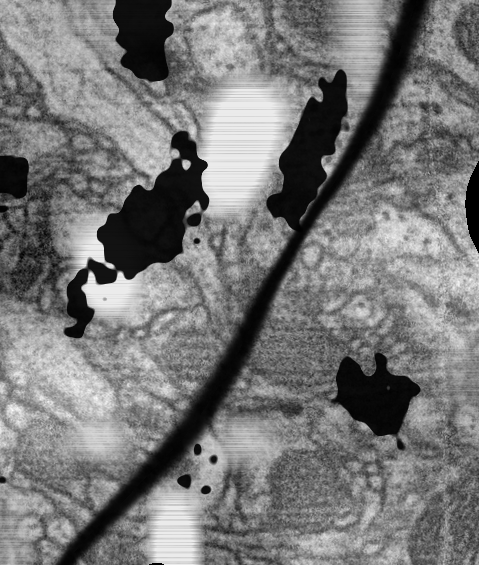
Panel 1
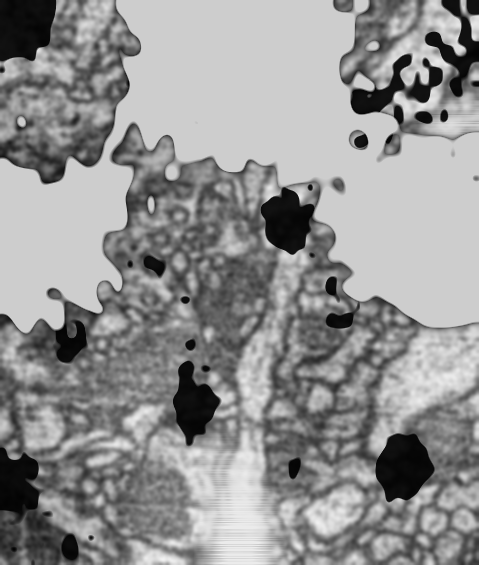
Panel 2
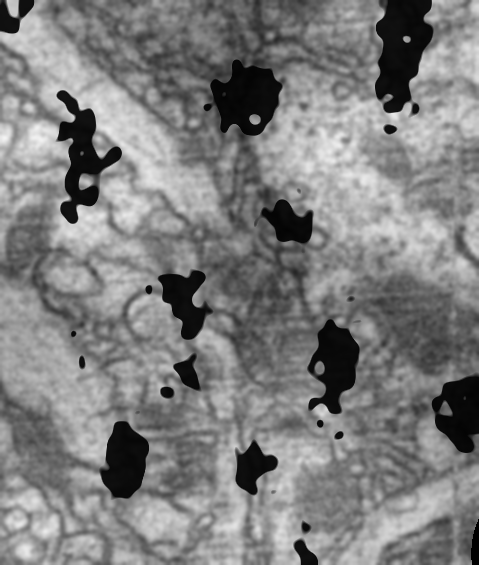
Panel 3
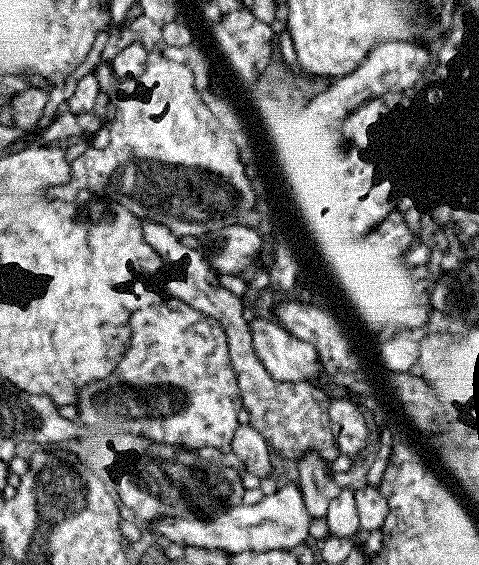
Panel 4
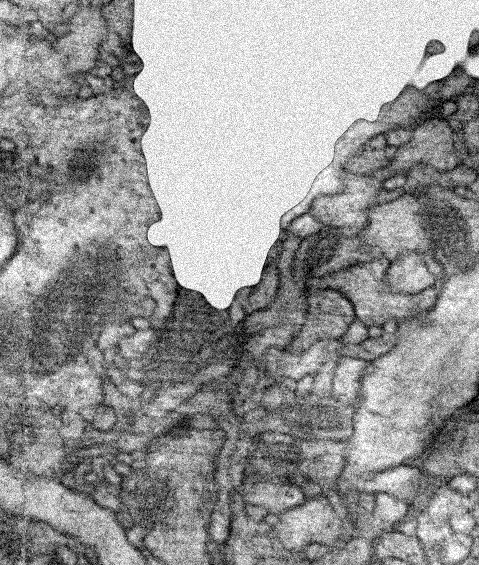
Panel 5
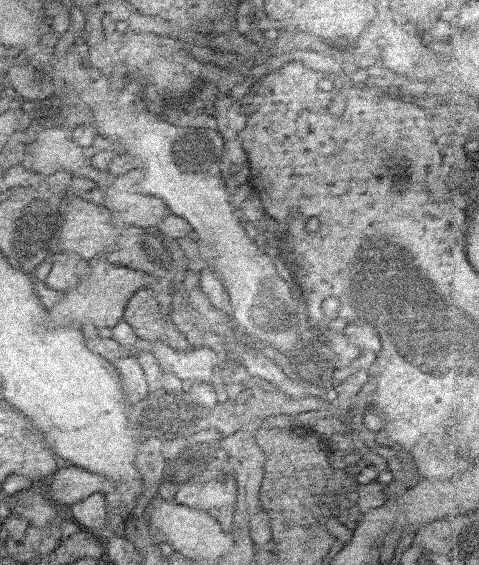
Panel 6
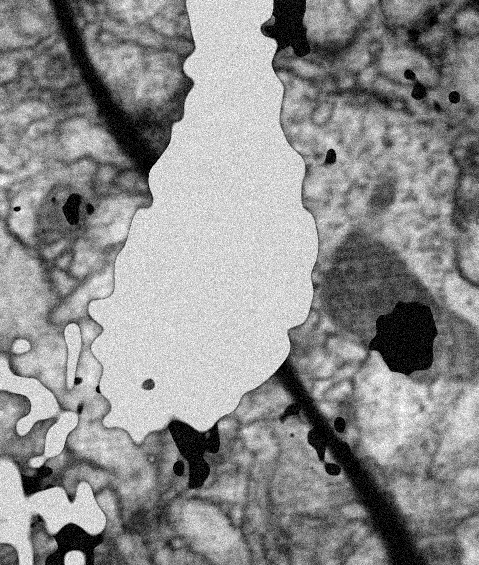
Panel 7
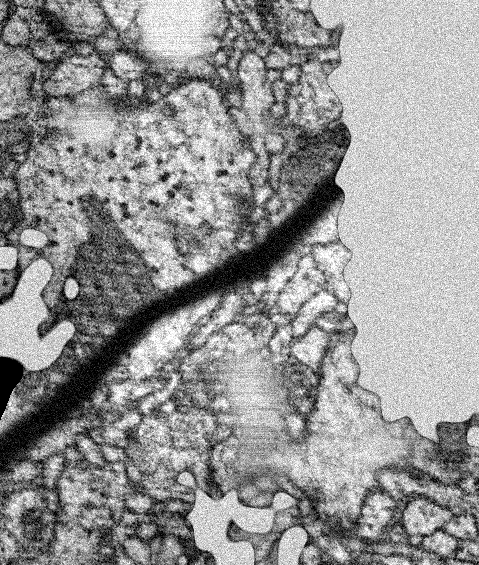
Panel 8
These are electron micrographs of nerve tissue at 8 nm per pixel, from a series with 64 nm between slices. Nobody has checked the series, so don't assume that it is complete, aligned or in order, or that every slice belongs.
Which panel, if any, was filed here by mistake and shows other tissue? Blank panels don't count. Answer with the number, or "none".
4

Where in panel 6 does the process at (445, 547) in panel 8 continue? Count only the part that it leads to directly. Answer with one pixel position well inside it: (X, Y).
(41, 541)

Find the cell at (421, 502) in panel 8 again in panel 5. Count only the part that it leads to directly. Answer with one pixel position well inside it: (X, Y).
(445, 504)

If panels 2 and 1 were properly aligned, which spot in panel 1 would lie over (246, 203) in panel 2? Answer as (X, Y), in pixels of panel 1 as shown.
(247, 212)

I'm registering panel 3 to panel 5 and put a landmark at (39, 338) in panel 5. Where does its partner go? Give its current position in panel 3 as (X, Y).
(439, 338)

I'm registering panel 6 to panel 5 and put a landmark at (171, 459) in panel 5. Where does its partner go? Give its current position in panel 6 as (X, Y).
(307, 459)

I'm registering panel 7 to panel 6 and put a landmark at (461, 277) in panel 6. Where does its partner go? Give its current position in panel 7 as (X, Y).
(451, 283)

